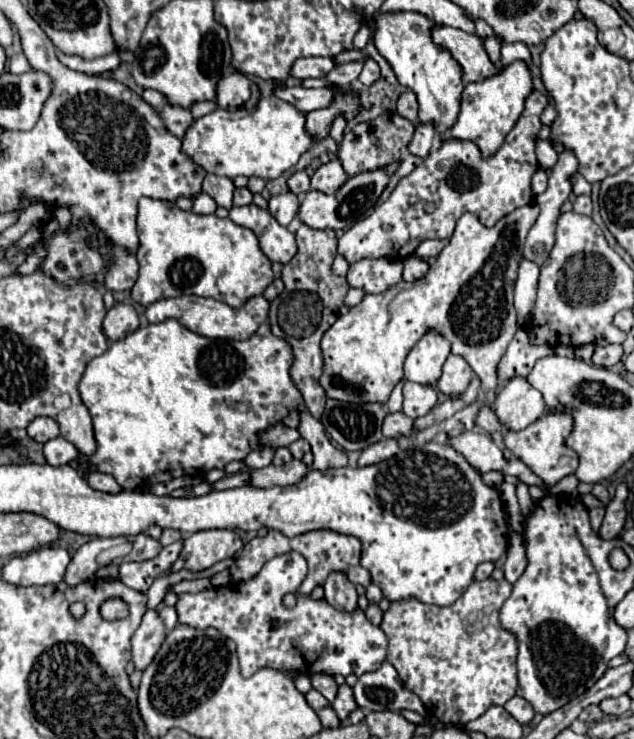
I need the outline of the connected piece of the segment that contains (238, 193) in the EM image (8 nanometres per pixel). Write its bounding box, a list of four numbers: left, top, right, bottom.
[233,188,253,206]

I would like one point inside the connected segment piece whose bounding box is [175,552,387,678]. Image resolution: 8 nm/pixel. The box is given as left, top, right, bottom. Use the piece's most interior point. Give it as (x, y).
(312, 638)

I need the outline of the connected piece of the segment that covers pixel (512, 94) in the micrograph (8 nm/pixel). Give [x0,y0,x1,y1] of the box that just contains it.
[451,62,531,158]

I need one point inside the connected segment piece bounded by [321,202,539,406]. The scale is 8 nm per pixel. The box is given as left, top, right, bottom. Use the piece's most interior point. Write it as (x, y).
(468, 294)

